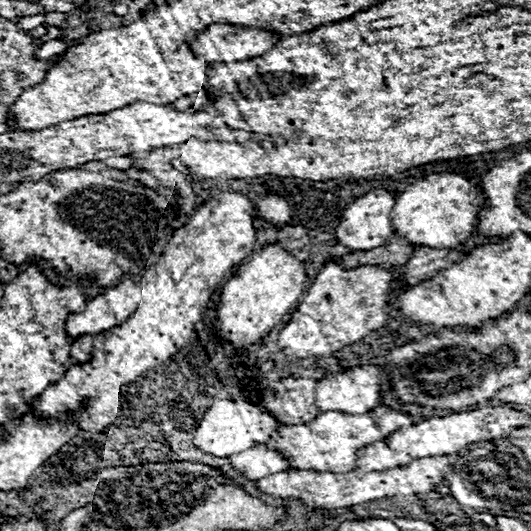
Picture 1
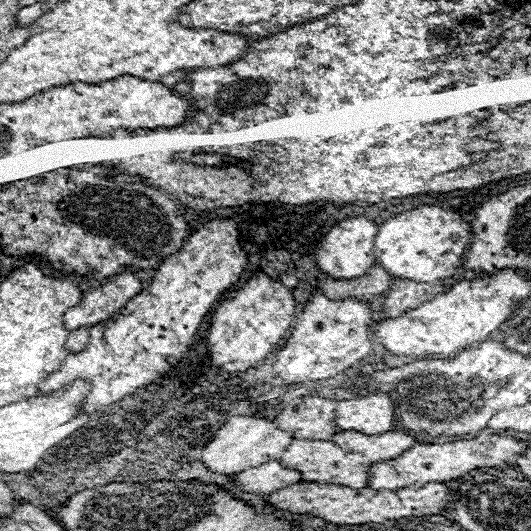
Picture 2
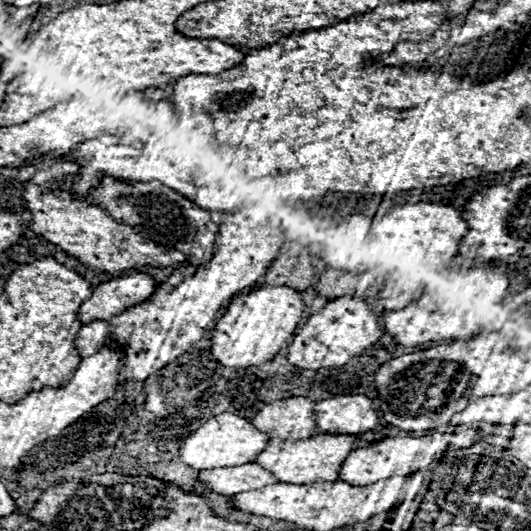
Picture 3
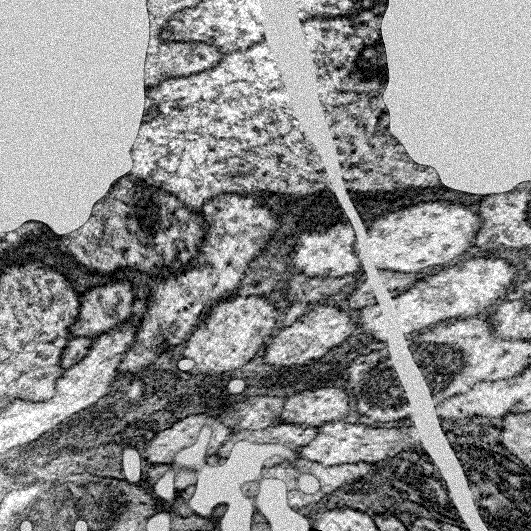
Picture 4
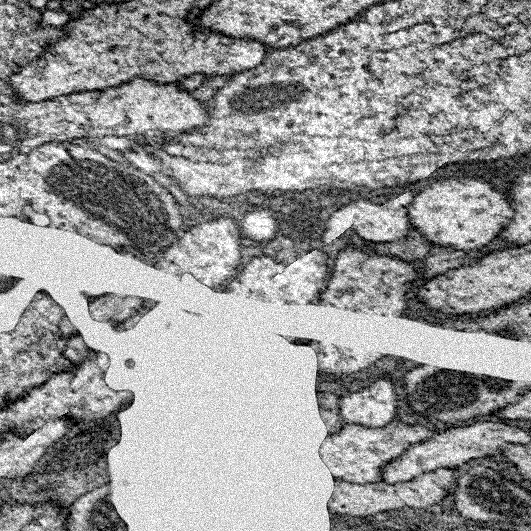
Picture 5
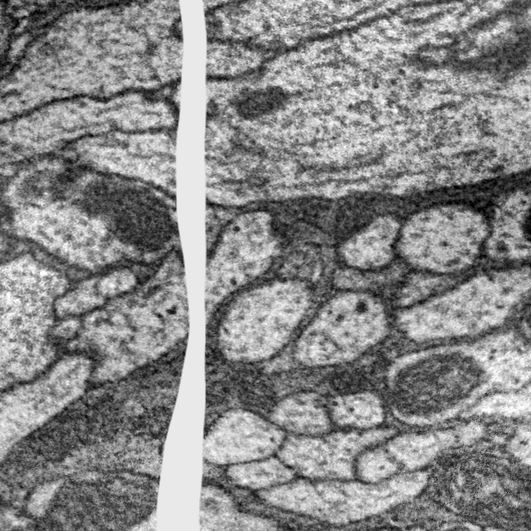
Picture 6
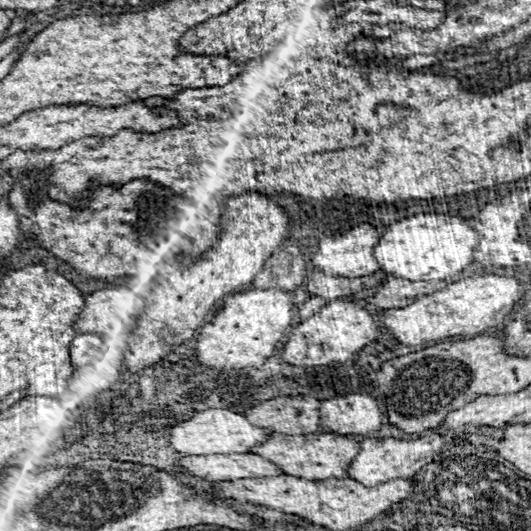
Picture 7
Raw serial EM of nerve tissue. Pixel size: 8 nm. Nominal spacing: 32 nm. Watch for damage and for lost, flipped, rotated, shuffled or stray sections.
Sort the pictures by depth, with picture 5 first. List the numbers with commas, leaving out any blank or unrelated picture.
5, 1, 2, 6, 3, 7, 4

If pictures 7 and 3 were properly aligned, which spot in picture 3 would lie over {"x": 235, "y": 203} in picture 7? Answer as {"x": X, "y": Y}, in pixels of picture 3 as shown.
{"x": 235, "y": 218}

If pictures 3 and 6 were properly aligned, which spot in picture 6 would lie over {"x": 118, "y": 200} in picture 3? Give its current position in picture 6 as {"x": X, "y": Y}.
{"x": 100, "y": 197}

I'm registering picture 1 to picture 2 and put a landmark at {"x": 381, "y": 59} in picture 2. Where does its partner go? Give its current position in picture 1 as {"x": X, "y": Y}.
{"x": 405, "y": 55}

